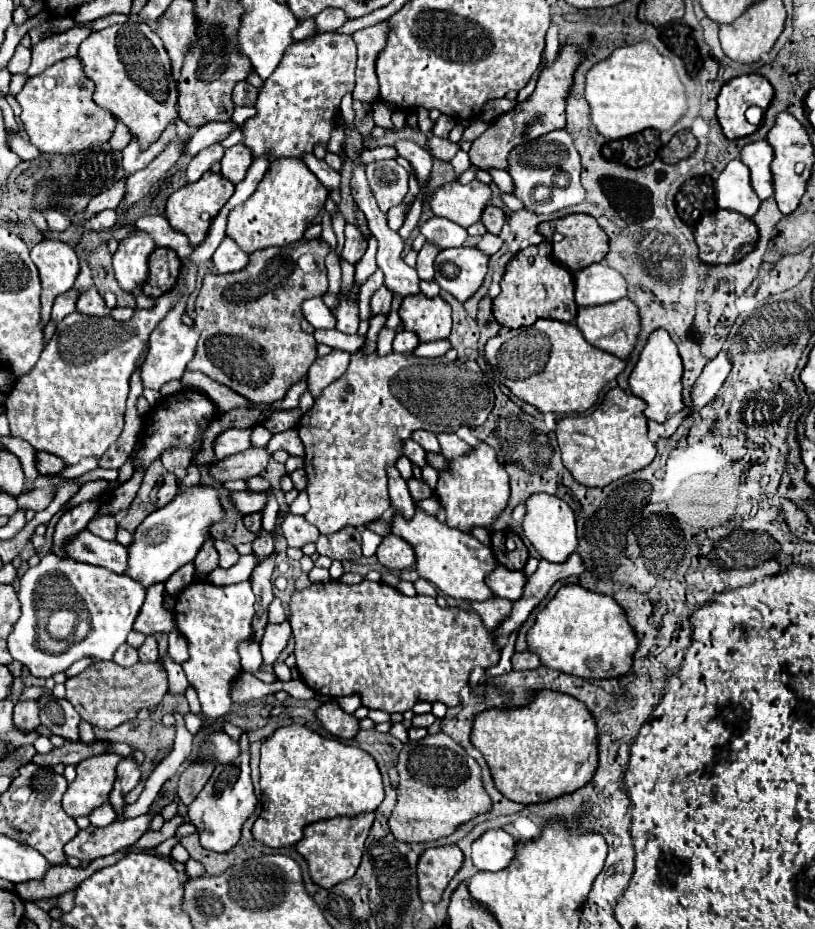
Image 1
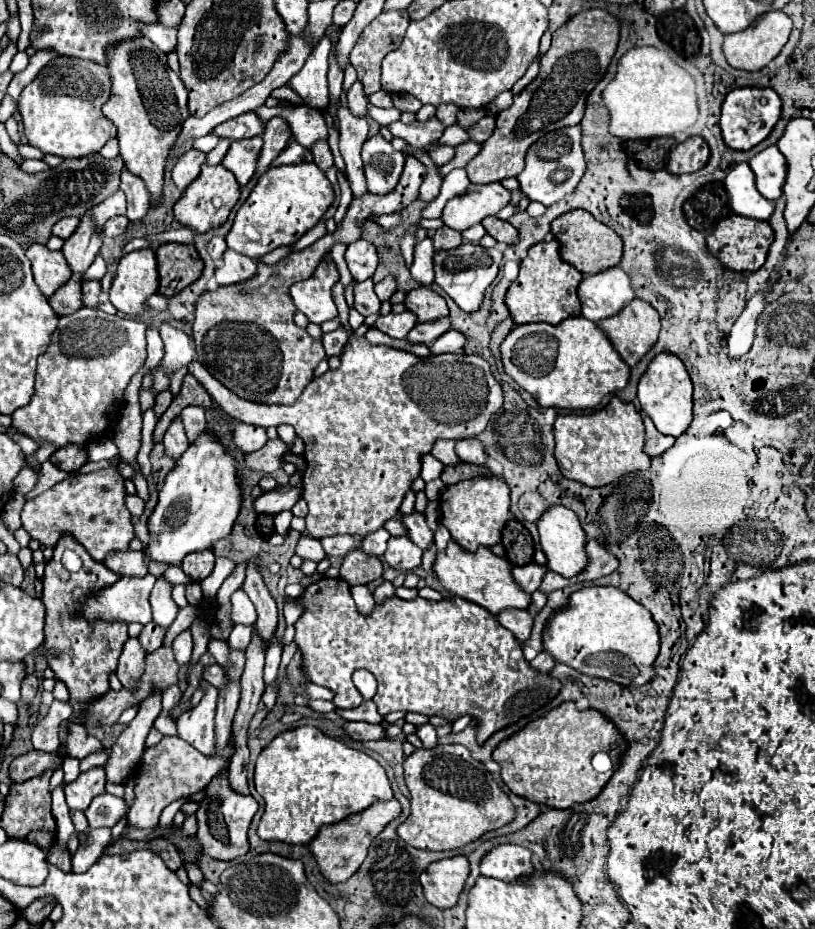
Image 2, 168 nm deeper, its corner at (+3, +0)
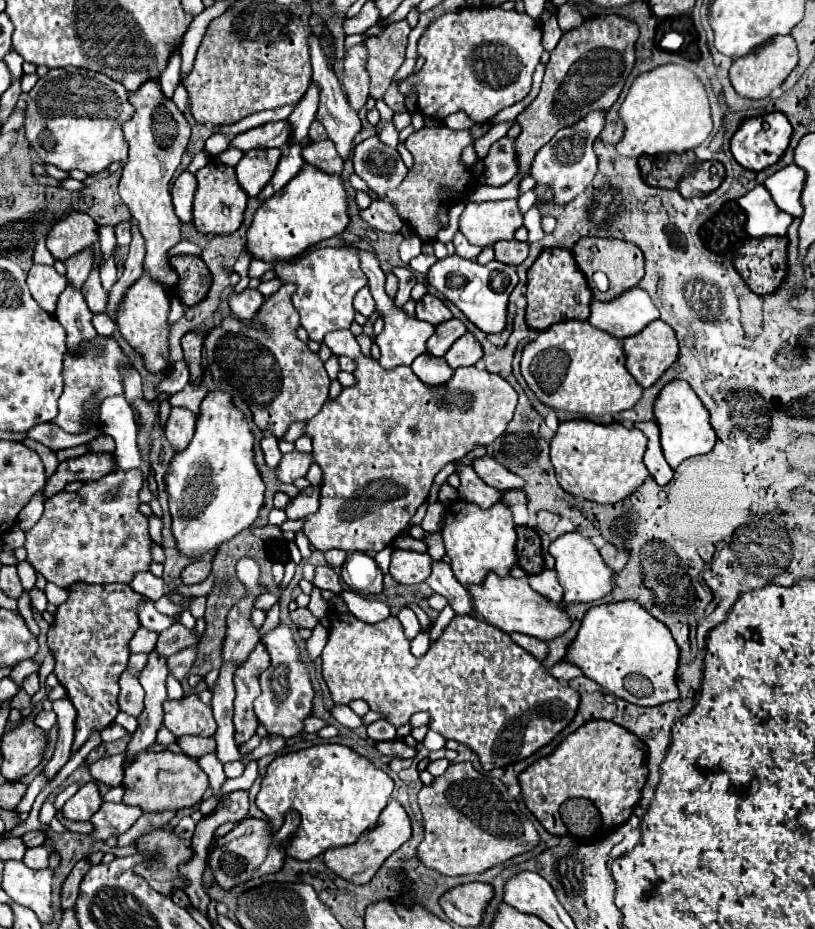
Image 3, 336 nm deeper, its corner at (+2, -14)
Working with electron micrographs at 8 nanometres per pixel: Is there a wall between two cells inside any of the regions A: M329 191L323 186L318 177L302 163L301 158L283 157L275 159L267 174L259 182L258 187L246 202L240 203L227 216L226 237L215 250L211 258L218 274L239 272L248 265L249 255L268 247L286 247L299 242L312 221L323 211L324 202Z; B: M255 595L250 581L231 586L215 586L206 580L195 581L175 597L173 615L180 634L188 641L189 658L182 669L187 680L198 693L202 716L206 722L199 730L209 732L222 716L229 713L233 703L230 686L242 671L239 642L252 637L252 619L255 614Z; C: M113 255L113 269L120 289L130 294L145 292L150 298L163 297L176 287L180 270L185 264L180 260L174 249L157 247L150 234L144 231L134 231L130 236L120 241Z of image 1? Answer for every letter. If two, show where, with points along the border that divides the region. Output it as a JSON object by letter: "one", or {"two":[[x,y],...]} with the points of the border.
{"A":{"two":[[226,235],[237,245],[248,255]]},"B":"one","C":{"two":[[157,247],[148,256],[148,274],[146,281],[141,287],[142,291]]}}

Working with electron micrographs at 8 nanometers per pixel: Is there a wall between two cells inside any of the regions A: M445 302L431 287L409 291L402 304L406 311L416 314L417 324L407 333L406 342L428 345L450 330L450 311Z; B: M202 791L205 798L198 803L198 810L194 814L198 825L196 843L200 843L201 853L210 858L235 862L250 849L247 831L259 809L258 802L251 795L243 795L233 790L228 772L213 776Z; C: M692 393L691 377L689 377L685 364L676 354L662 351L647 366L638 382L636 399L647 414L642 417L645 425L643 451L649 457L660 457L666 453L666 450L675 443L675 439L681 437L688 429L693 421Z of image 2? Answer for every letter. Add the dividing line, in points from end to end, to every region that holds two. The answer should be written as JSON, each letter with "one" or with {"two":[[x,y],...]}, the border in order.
{"A":{"two":[[447,317],[432,321],[417,323]]},"B":"one","C":{"two":[[646,416],[659,431],[672,435],[675,438]]}}

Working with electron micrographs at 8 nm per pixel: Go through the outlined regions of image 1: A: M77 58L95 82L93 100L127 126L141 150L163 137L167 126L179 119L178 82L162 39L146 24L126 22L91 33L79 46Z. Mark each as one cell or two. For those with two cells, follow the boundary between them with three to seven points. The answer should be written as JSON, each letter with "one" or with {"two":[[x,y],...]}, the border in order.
{"A":"one"}

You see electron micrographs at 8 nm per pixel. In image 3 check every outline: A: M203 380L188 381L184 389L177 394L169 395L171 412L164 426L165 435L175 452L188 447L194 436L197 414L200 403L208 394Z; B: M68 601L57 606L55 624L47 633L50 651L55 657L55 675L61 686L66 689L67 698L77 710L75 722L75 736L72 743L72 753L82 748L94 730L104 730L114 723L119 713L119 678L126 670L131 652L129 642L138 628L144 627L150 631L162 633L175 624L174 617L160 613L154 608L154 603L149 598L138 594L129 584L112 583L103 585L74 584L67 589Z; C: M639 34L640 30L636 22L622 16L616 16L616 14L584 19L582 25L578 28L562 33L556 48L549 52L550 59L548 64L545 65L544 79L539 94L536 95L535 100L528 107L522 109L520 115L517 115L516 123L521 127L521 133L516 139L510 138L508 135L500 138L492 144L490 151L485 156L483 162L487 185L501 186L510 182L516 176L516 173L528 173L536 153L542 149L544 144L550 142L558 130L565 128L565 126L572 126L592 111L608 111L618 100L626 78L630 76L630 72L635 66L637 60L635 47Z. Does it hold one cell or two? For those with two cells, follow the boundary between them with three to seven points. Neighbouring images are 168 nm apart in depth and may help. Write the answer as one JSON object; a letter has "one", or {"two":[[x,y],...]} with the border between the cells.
{"A":{"two":[[172,407],[185,406],[196,414]]},"B":{"two":[[144,598],[135,607],[135,614],[141,626]]},"C":{"two":[[515,139],[514,146],[517,152],[519,171]]}}

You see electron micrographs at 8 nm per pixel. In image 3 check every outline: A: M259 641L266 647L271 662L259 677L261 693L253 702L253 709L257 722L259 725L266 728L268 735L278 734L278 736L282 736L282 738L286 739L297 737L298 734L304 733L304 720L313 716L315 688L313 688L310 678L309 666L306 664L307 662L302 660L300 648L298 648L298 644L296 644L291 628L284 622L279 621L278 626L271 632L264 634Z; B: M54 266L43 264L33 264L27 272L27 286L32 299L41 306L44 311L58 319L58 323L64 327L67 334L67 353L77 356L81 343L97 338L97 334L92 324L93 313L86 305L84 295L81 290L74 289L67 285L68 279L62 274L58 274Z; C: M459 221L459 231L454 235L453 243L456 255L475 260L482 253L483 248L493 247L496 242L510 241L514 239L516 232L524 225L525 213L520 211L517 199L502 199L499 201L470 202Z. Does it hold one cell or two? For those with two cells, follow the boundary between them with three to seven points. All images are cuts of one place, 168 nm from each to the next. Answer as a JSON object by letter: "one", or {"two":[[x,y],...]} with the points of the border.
{"A":"one","B":{"two":[[67,285],[57,298],[54,314]]},"C":{"two":[[459,230],[472,244],[479,245],[482,248]]}}

